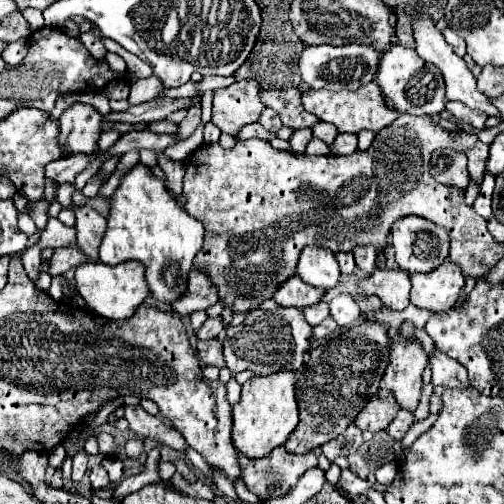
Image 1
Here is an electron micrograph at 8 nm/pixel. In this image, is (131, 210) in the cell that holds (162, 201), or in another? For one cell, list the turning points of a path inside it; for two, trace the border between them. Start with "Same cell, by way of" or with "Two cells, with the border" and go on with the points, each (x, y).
Same cell, by way of (147, 206)

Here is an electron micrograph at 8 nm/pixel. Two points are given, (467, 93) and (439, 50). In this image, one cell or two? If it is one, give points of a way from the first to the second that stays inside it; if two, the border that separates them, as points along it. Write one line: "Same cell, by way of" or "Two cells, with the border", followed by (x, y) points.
Same cell, by way of (454, 74)

